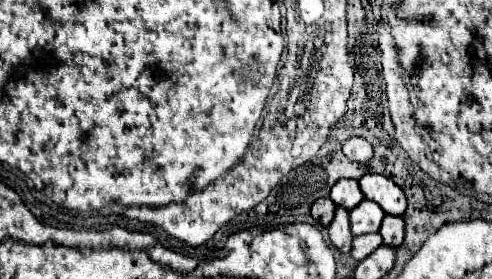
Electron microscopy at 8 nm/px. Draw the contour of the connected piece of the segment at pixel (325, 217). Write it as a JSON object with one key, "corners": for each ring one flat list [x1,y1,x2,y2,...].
{"corners":[[318,199,314,205,312,205,312,217,322,225,322,227,328,227,334,219,334,211,336,211,336,205,332,203,332,199]]}

